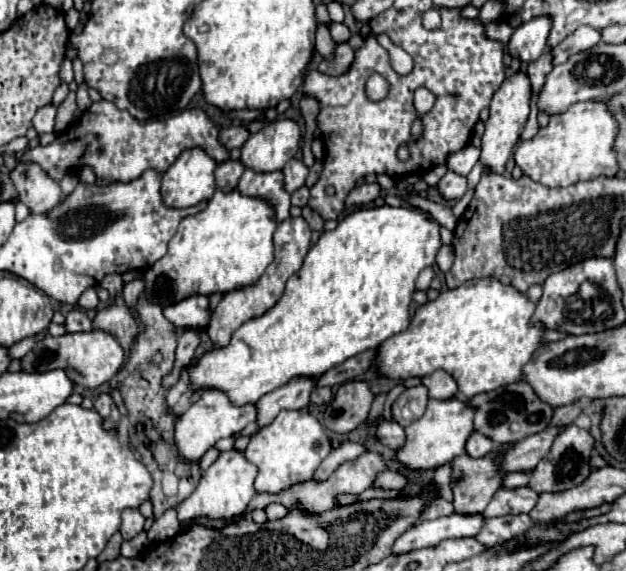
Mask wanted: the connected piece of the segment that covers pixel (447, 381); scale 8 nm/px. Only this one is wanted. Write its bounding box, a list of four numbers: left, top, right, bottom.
[423,369,457,399]

